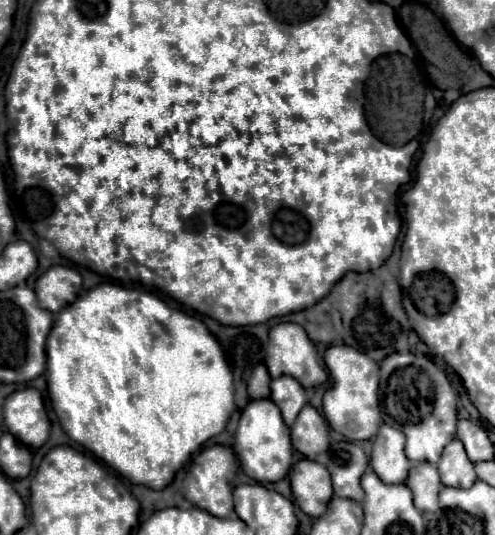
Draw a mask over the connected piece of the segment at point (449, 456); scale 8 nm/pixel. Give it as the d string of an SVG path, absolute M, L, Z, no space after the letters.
M453 439L441 455L439 461L439 475L441 475L441 483L449 485L449 487L461 487L461 489L469 489L477 475L473 469L473 463L467 459L465 447L459 439Z

